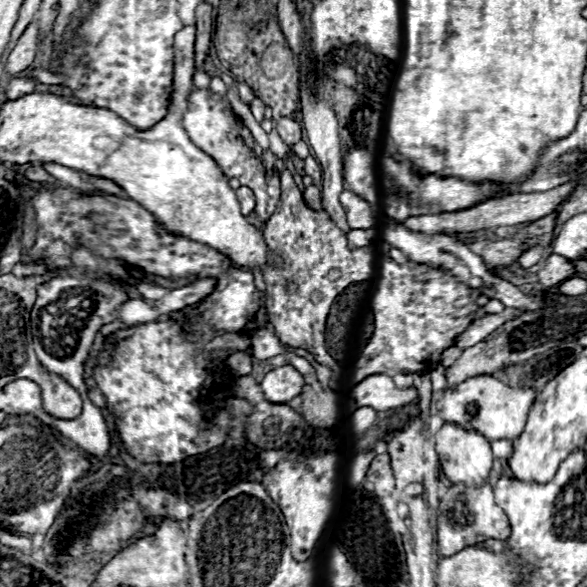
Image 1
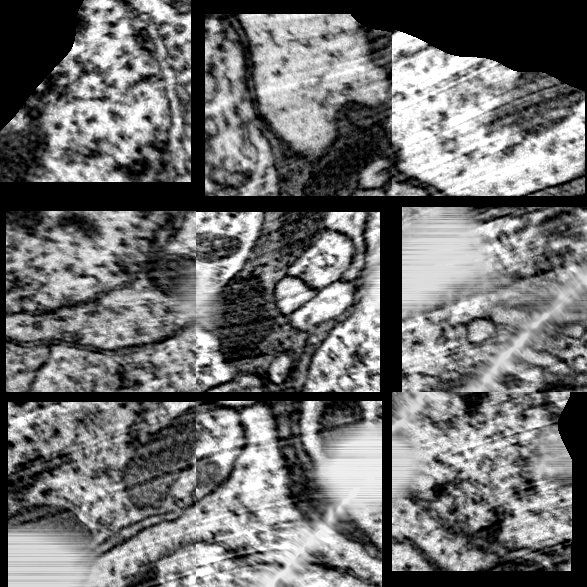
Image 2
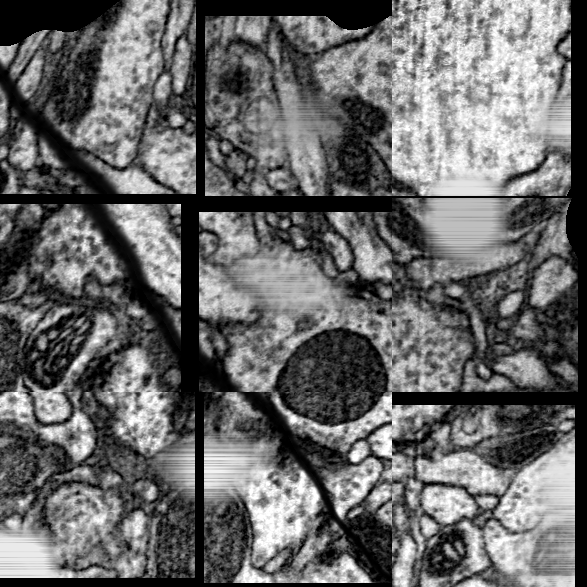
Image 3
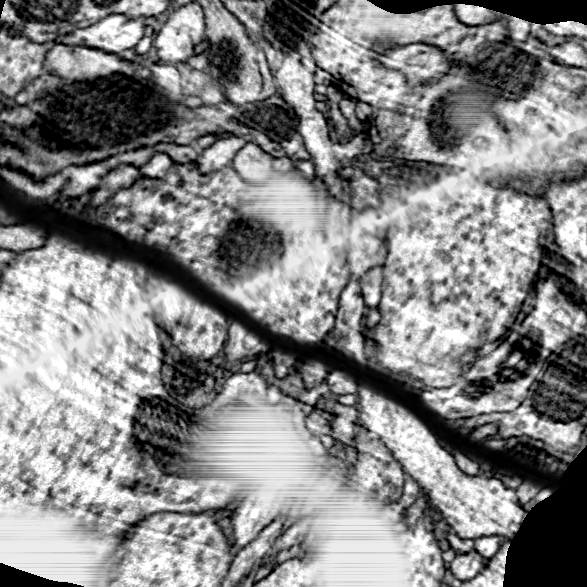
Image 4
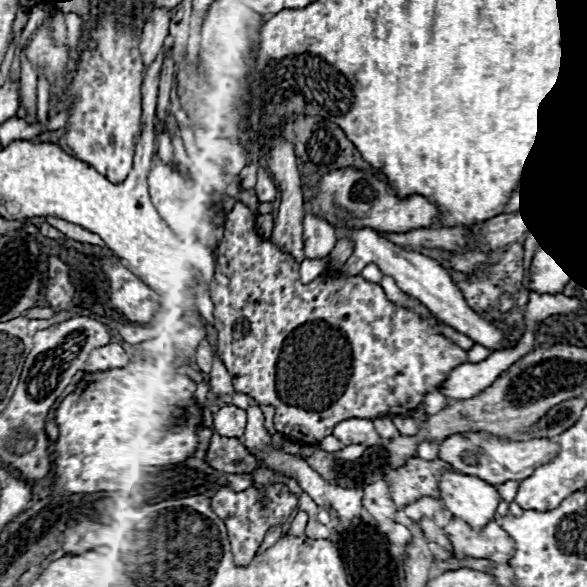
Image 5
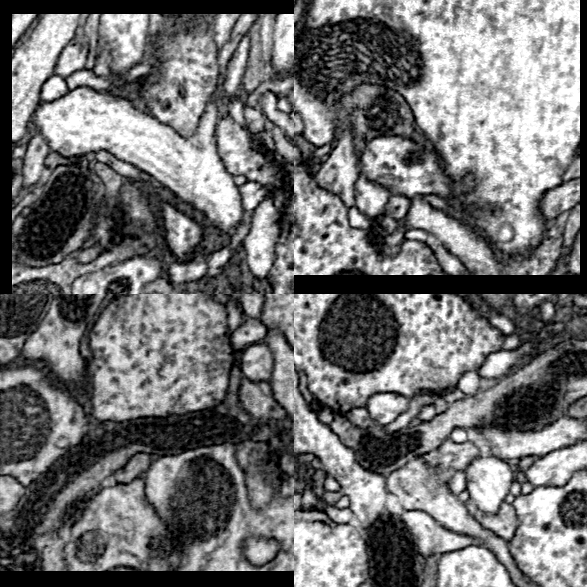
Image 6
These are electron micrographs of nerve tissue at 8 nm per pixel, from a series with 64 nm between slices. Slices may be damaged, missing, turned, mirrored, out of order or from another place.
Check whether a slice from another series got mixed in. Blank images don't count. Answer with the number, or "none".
2

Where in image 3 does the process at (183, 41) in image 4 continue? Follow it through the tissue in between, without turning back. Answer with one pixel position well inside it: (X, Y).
(447, 504)

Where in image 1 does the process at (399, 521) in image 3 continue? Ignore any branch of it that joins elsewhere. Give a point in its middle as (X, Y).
(419, 544)

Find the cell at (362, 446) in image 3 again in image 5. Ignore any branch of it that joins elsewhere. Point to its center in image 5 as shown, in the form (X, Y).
(330, 444)

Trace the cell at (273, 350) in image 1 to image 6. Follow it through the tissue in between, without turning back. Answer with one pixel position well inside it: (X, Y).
(253, 301)

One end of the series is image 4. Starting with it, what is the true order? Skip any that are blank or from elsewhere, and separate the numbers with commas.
4, 6, 5, 1, 3

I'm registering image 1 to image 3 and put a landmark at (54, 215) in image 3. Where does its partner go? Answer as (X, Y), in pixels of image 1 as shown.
(24, 199)

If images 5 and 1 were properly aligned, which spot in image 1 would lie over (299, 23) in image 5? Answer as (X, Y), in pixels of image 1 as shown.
(345, 12)

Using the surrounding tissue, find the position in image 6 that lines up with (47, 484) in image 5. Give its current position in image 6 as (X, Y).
(95, 409)

